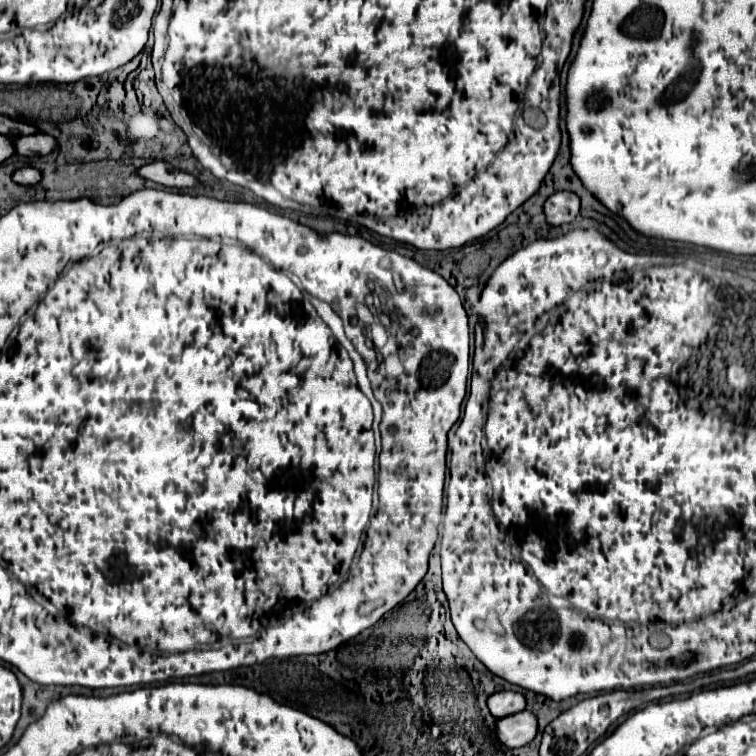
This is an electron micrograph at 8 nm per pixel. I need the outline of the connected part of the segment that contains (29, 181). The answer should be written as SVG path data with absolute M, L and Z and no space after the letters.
M24 166L24 168L20 168L20 170L16 170L16 172L12 174L12 180L14 180L16 184L22 184L22 186L32 186L32 184L36 184L40 178L42 178L42 174L40 174L36 168L32 168L32 166Z

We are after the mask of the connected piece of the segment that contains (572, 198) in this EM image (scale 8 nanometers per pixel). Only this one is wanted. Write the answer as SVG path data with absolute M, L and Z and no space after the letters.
M562 190L552 194L544 204L546 220L552 226L560 226L564 222L572 222L580 214L580 198L574 192Z

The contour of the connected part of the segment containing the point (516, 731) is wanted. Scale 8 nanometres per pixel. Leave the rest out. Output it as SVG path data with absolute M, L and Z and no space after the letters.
M522 710L518 714L498 718L494 722L494 730L498 736L498 742L510 750L526 746L536 736L536 718L534 714Z

